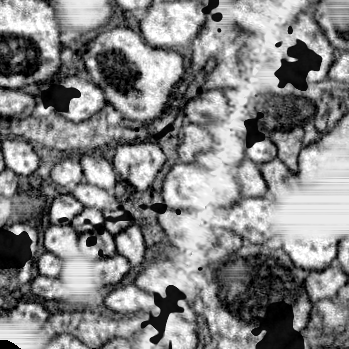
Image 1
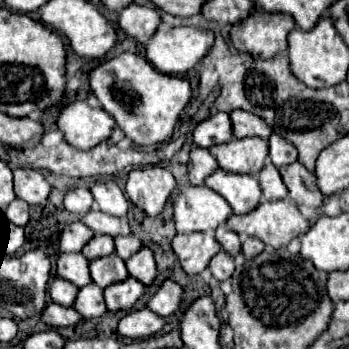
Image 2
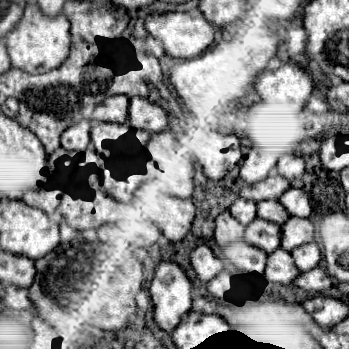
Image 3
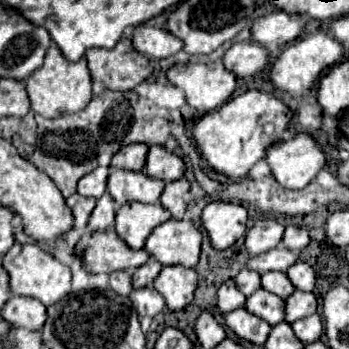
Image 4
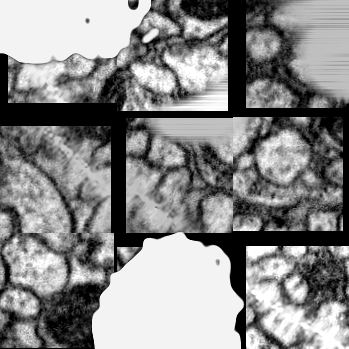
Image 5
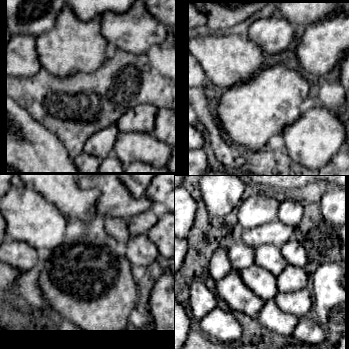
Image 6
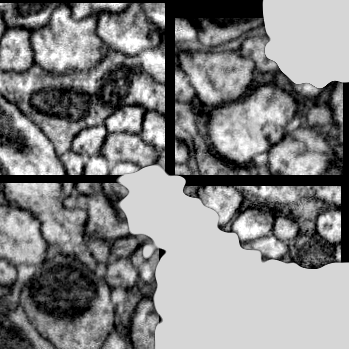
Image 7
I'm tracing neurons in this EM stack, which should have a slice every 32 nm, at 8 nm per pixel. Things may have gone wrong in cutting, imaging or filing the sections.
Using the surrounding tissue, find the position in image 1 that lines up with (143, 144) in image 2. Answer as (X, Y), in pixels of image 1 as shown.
(132, 117)

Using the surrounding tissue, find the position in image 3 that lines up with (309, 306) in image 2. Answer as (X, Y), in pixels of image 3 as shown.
(51, 294)

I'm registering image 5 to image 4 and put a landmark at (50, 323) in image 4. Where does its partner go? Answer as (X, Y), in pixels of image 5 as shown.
(44, 317)

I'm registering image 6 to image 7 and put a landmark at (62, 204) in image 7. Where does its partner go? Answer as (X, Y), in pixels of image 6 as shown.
(77, 183)

